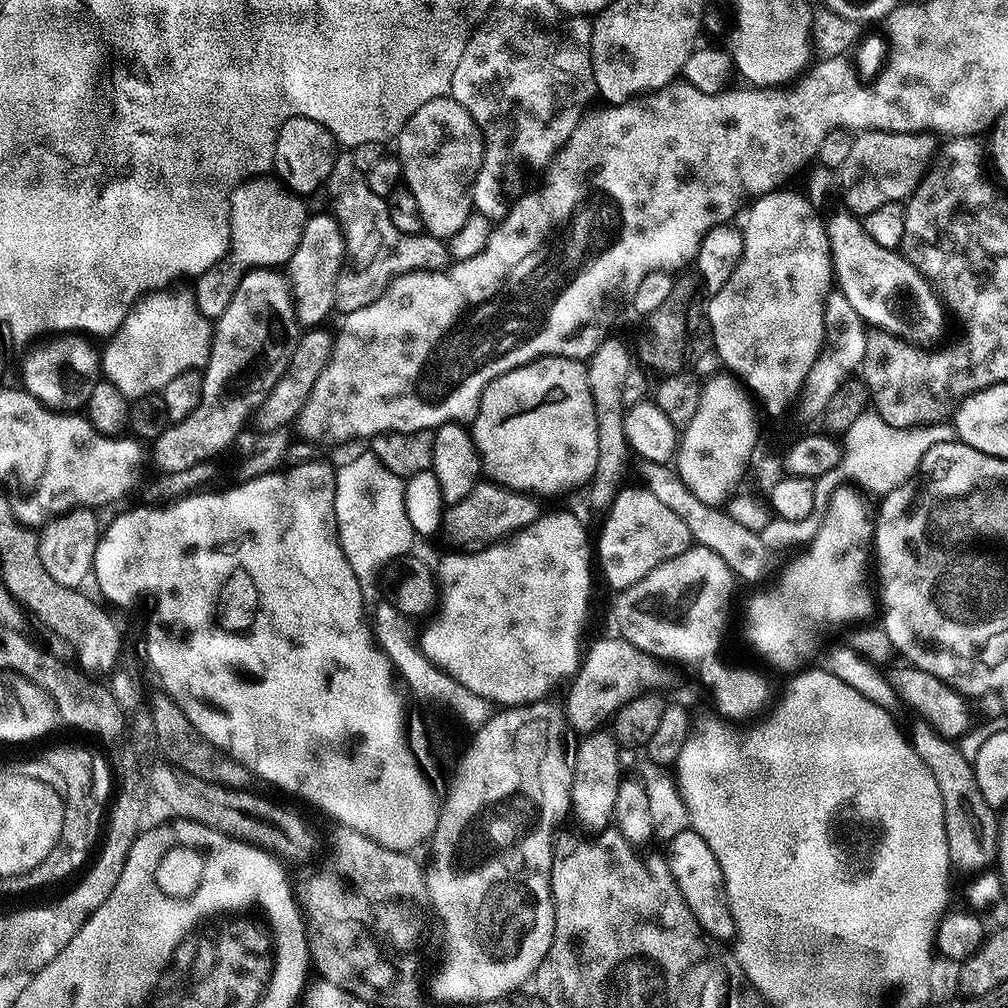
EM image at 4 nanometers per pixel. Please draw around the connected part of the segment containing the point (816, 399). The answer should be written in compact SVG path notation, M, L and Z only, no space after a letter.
M840 291L837 296L828 293L828 297L824 300L824 349L820 351L814 362L812 373L806 378L798 398L798 407L800 406L810 419L819 421L823 417L830 398L834 398L834 394L838 394L844 381L853 379L855 372L852 371L855 368L857 371L863 365L869 331L868 324L850 306Z

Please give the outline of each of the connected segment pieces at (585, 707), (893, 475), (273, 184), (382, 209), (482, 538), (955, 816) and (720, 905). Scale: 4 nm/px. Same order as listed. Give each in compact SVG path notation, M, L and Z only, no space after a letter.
M611 634L605 640L596 640L587 645L582 656L579 672L567 685L566 700L562 702L565 723L579 734L591 733L605 727L624 704L645 692L665 690L675 682L676 676L665 661L656 660L650 654L638 650L630 642L621 640L619 635Z
M874 410L863 412L850 429L843 433L840 461L834 470L815 479L814 502L815 513L822 514L828 508L829 500L834 492L844 483L854 485L867 495L883 496L900 488L906 481L919 472L921 460L931 448L931 441L926 441L925 427L909 429L908 436L889 438L893 429L887 427L884 419Z
M270 176L243 181L232 192L231 242L228 253L215 269L200 273L194 282L196 288L192 290L195 304L203 316L211 320L219 318L248 271L287 265L301 241L302 230L310 215L305 204L301 197Z
M351 154L337 155L334 166L328 171L326 192L327 188L330 195L336 196L330 212L344 231L346 256L350 261L336 283L337 313L347 314L370 306L396 277L403 276L411 267L435 267L450 260L449 245L445 241L427 234L402 234L402 230L390 222L387 199L370 190L365 173L354 166Z
M484 478L456 504L447 505L443 513L442 536L460 546L487 546L503 541L530 526L542 514L541 501L527 492L515 492Z
M916 718L913 721L912 736L910 734L912 749L918 754L918 758L922 758L930 774L934 774L934 782L938 782L938 794L942 794L942 814L951 867L961 868L969 874L979 873L996 859L999 831L997 809L982 798L972 769L973 761L968 756L964 757L963 750L959 748L961 745L938 734L924 720Z
M686 830L667 841L666 848L668 869L678 890L682 890L682 898L686 898L686 906L690 906L690 914L694 914L702 930L713 940L731 941L736 934L734 918L730 914L728 899L724 896L724 879L718 858L714 858L714 850L710 850L706 838L702 838L700 832Z

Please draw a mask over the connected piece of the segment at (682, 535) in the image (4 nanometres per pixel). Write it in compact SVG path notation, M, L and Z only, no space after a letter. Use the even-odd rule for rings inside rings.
M621 487L614 498L614 502L606 509L605 516L608 517L605 518L604 525L600 528L600 537L597 540L595 537L594 540L594 556L598 561L599 575L600 572L604 575L605 582L612 587L612 590L634 586L636 582L646 578L646 574L650 574L662 562L666 562L693 547L694 541L686 528L686 524L646 487Z

